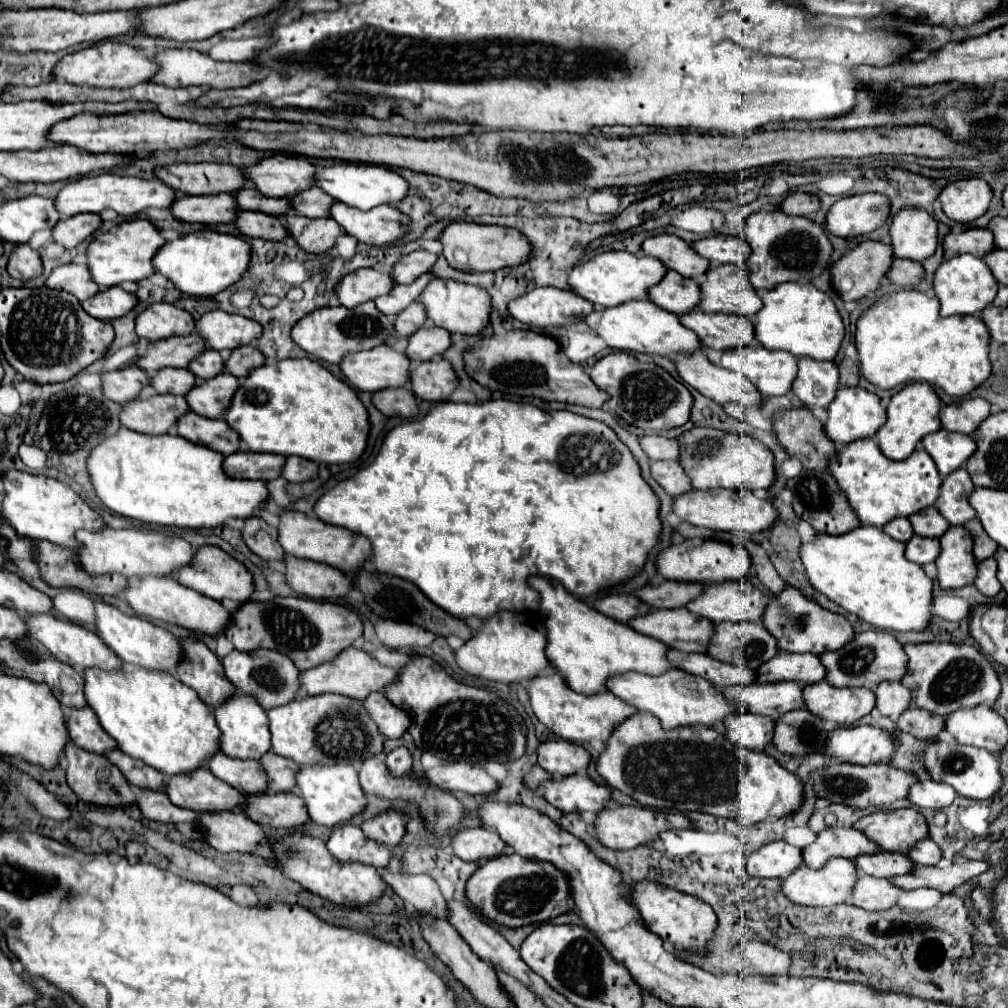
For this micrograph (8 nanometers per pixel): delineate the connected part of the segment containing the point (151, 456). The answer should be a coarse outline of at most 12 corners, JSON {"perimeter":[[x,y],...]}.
{"perimeter":[[121,427],[87,463],[99,499],[143,523],[249,519],[265,481],[181,435]]}

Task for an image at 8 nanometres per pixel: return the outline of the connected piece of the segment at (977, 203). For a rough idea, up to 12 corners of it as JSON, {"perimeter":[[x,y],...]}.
{"perimeter":[[973,177],[949,183],[939,201],[949,219],[971,223],[993,191]]}

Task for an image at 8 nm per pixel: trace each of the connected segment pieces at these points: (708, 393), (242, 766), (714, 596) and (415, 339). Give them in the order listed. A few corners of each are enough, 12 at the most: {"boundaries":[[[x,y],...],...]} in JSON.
{"boundaries":[[[677,355],[681,379],[717,405],[759,409],[763,395],[747,377],[707,359]],[[217,753],[209,771],[241,793],[265,793],[259,761]],[[747,581],[707,585],[687,605],[713,623],[761,621],[763,593]],[[425,325],[409,337],[413,363],[431,361],[451,347],[449,331]]]}

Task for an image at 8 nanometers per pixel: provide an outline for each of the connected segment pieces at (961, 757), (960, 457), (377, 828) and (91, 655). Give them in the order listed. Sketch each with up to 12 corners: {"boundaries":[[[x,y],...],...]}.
{"boundaries":[[[927,743],[931,779],[967,799],[999,793],[995,755],[979,747]],[[945,429],[927,435],[925,451],[943,477],[977,449],[969,435]],[[389,811],[363,823],[363,833],[381,845],[399,845],[405,815]],[[53,615],[25,617],[29,635],[77,673],[123,661],[93,631]]]}

